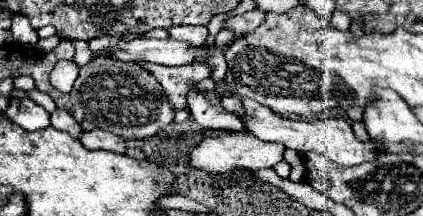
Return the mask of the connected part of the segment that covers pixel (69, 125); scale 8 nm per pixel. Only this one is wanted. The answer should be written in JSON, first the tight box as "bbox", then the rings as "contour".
{"bbox":[51,108,81,136],"contour":[[[57,108],[55,112],[51,112],[51,126],[61,132],[67,132],[71,136],[79,136],[79,132],[81,132],[81,126],[75,122],[71,112],[67,112],[65,108]]]}

